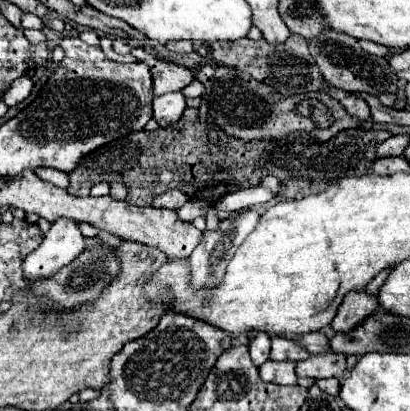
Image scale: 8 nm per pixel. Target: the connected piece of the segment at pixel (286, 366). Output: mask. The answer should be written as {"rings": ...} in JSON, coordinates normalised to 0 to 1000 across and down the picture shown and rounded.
{"rings":[[[649,878],[634,893],[634,917],[654,932],[678,932],[678,937],[722,937],[727,917],[717,908],[722,883],[717,878]]]}

